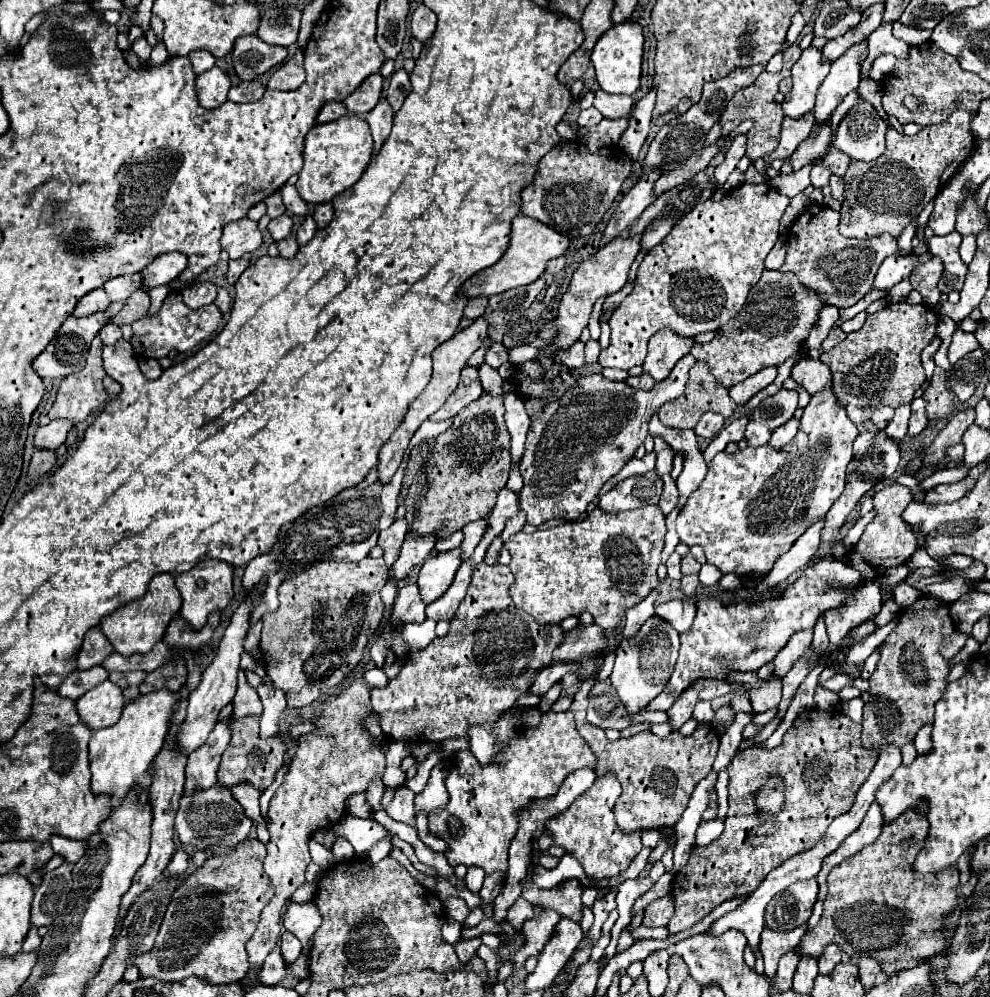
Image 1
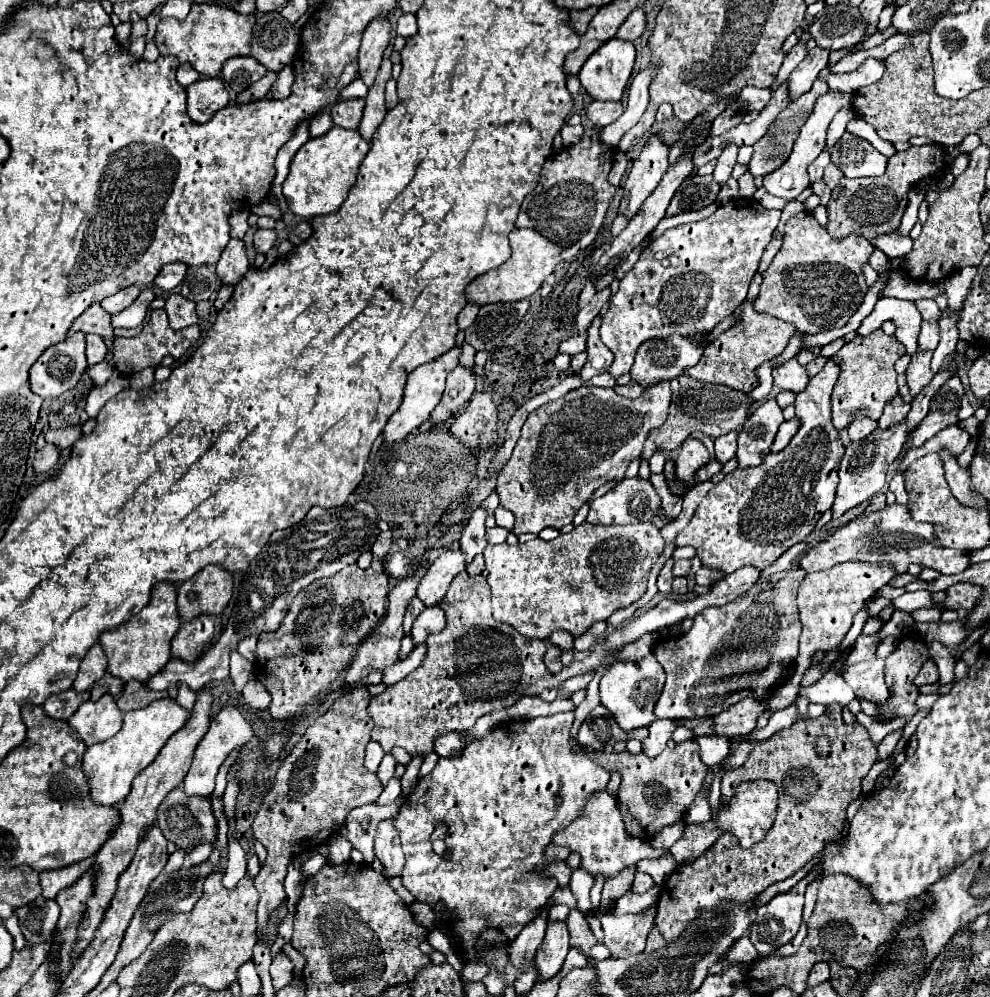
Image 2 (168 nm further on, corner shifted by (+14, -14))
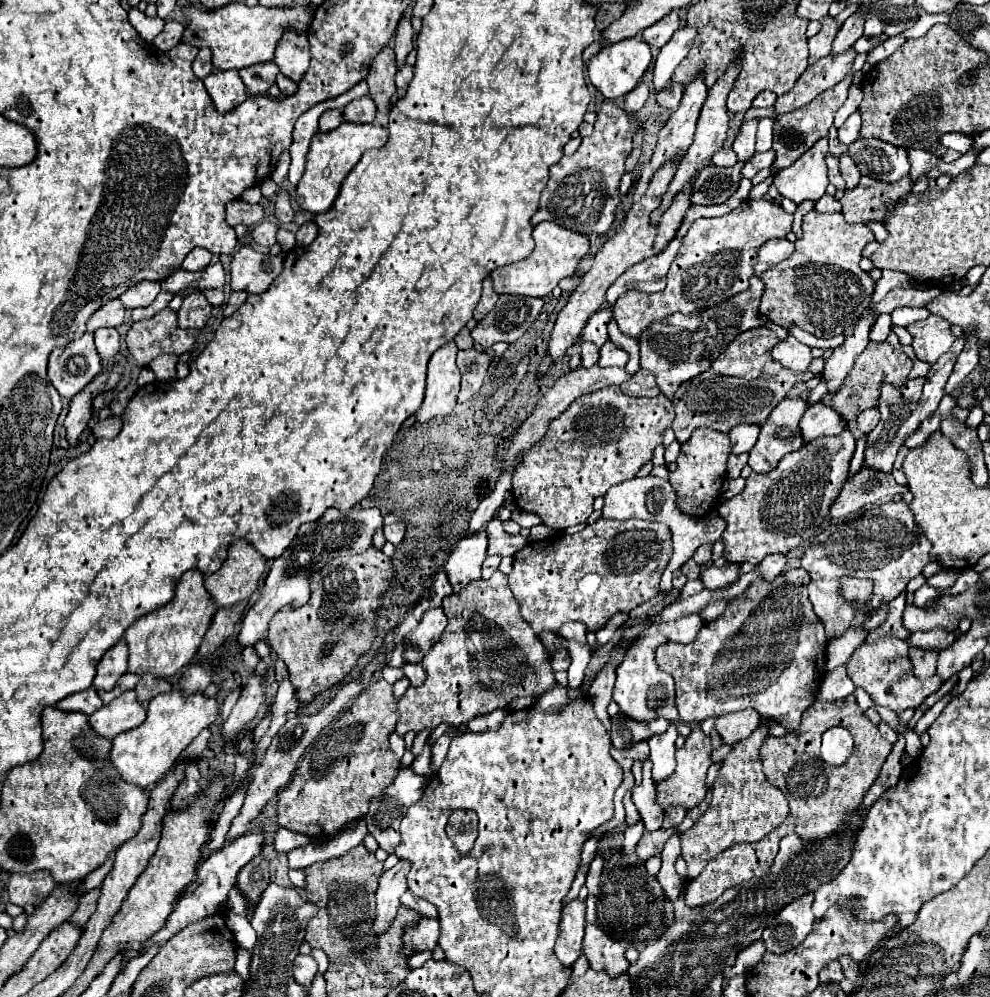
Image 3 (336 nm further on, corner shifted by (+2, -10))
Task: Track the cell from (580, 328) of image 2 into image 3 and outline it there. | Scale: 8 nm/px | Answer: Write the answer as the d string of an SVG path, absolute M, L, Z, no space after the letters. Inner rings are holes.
M674 237L670 241L670 245L650 257L650 259L644 259L640 263L636 263L634 267L630 267L628 271L624 271L614 283L612 287L608 289L606 293L606 299L610 305L614 305L618 301L618 297L630 289L638 289L642 293L654 293L654 291L662 291L666 287L666 273L670 269L670 263L674 261L674 255L678 253L680 249L680 243L682 239L680 237Z

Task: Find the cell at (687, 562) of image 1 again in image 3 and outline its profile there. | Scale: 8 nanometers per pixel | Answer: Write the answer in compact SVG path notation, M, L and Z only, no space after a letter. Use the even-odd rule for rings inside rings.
M704 543L704 545L700 545L698 547L698 551L694 553L694 561L698 563L698 565L708 565L710 561L712 561L712 543Z

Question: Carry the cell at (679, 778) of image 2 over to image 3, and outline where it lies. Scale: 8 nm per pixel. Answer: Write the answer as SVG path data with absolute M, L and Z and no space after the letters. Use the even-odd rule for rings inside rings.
M694 727L692 733L686 737L686 743L682 749L676 751L676 771L660 785L656 785L656 793L658 793L658 803L662 807L670 807L670 805L682 805L686 809L696 807L704 797L706 797L706 771L710 767L710 753L712 753L712 745L710 745L710 737L702 733L700 727Z

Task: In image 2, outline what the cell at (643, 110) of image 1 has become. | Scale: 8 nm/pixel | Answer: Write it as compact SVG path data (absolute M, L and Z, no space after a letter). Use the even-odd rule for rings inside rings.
M616 149L614 151L614 157L612 157L612 168L610 175L608 175L608 181L615 187L619 186L622 179L622 175L626 172L626 165L628 165L628 159L626 159L626 153Z

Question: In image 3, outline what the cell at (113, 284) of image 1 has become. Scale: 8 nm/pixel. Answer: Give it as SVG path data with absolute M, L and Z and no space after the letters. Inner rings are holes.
M142 281L134 287L130 287L126 293L120 295L120 301L124 303L126 309L136 309L136 307L146 307L150 305L156 295L160 293L160 283L152 283L152 281Z

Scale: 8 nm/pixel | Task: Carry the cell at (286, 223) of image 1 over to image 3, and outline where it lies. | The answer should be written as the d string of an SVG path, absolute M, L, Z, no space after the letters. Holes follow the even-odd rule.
M268 221L258 223L258 225L252 229L252 239L254 239L258 245L272 247L272 245L276 243L276 225L274 225L274 223L268 223Z

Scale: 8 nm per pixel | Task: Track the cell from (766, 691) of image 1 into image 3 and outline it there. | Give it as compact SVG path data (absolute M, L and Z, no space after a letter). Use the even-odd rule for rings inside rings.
M744 709L744 711L736 711L736 713L726 713L722 717L718 717L716 721L716 731L722 737L724 745L734 745L742 739L746 739L748 735L752 735L752 731L760 725L760 715L754 709Z

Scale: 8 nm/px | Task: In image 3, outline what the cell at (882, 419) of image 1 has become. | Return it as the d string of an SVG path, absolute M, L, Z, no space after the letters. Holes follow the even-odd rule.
M868 409L858 415L858 427L862 433L870 433L878 425L878 421L880 421L878 409Z

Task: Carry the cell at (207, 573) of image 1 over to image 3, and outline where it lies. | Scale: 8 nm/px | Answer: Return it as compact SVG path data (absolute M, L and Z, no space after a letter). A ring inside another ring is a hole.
M236 539L228 549L224 565L208 575L204 585L218 607L228 607L240 599L248 599L256 591L264 571L266 559L246 539Z

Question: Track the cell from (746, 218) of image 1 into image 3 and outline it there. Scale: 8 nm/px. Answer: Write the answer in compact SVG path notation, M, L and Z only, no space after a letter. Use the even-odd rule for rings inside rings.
M746 199L738 209L716 219L696 219L682 239L680 253L670 265L668 285L660 293L626 291L614 305L616 323L620 329L638 339L650 323L664 319L676 311L698 313L712 307L748 287L748 279L754 275L756 251L768 239L786 237L792 229L792 215L786 213L778 203L766 199Z

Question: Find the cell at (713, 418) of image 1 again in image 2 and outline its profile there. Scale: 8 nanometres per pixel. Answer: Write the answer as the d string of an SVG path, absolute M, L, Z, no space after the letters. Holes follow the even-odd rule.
M690 437L680 447L680 457L676 461L676 475L678 479L694 485L694 473L706 463L708 463L708 451L704 443Z

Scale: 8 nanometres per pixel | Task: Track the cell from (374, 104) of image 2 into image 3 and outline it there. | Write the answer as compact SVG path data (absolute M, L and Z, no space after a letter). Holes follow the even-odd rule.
M404 17L398 23L398 31L396 31L396 37L394 37L394 53L396 53L396 59L398 59L398 67L404 67L406 55L414 47L412 41L414 41L414 29L412 29L412 23L410 23L410 17Z

